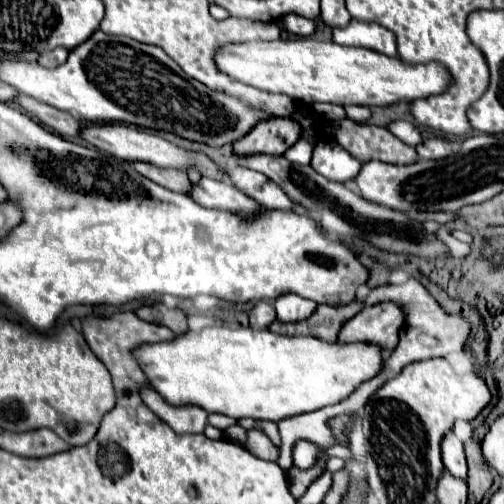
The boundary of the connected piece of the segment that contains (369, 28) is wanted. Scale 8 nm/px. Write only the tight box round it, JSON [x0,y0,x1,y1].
[332,19,396,57]

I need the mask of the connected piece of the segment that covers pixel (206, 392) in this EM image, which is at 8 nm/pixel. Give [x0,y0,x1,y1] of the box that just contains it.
[134,325,388,421]

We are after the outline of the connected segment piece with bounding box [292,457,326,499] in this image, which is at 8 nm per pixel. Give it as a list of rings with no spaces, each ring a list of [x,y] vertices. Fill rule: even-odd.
[[[322,457],[312,469],[308,469],[308,471],[300,471],[300,469],[292,469],[292,495],[298,499],[298,497],[302,497],[302,493],[308,489],[308,485],[314,481],[314,479],[318,479],[318,475],[322,473],[322,469],[324,469],[324,463],[326,463],[326,459]]]

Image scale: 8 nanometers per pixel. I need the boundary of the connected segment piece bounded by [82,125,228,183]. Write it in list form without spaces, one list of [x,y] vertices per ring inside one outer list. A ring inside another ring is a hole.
[[[92,125],[92,127],[82,129],[82,139],[86,139],[94,147],[98,147],[98,149],[102,149],[102,151],[106,151],[112,157],[118,157],[122,161],[144,161],[144,163],[152,163],[156,167],[176,169],[182,173],[188,173],[188,169],[196,167],[202,177],[210,177],[214,181],[226,181],[228,183],[226,171],[220,165],[216,165],[212,159],[208,159],[208,155],[196,153],[196,151],[186,151],[186,149],[162,139],[160,135],[140,131],[136,127],[126,127],[126,125],[102,125],[102,127],[98,127],[98,125]]]

